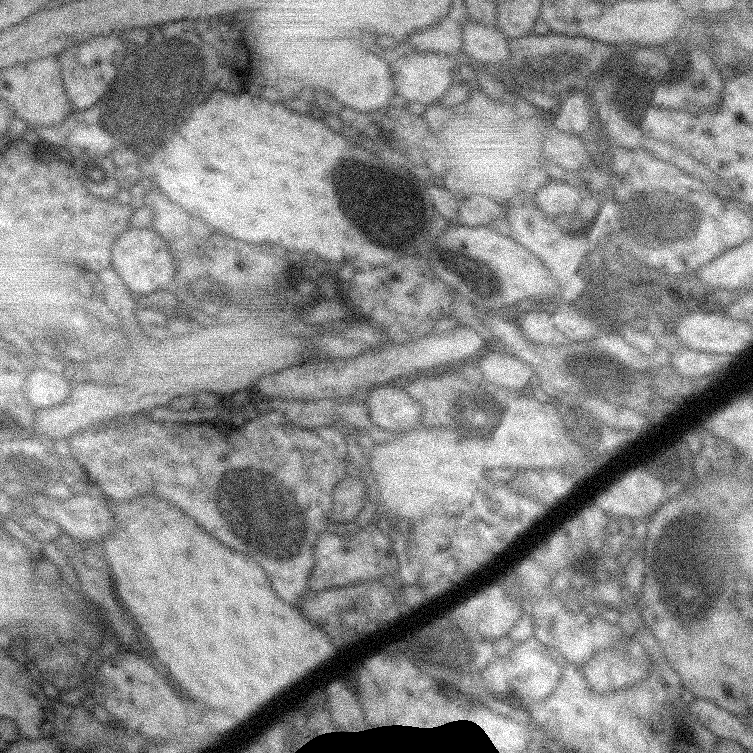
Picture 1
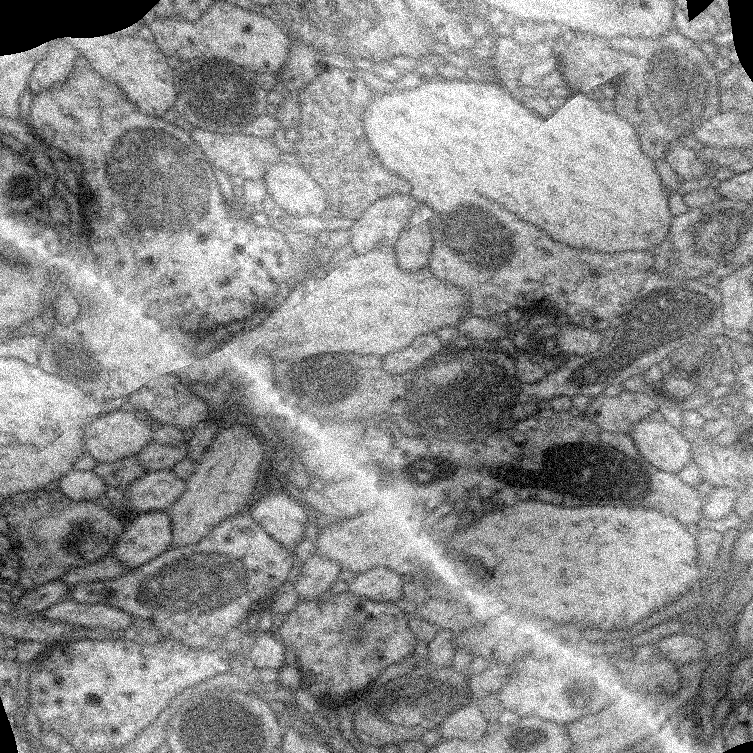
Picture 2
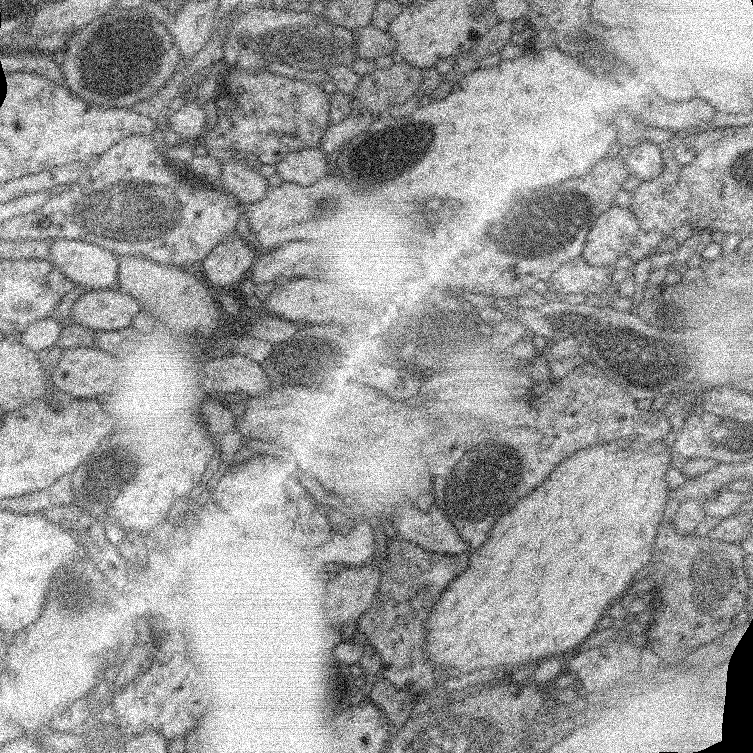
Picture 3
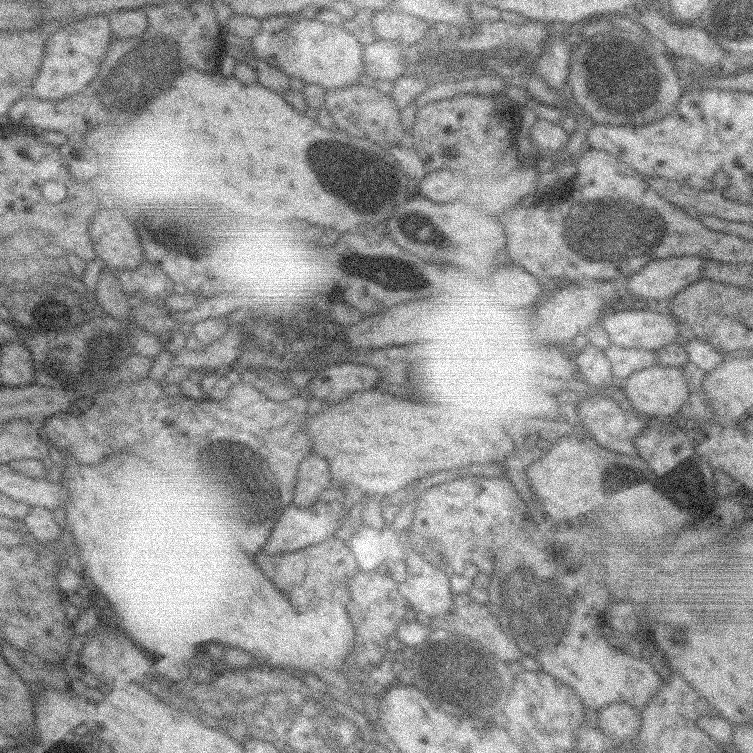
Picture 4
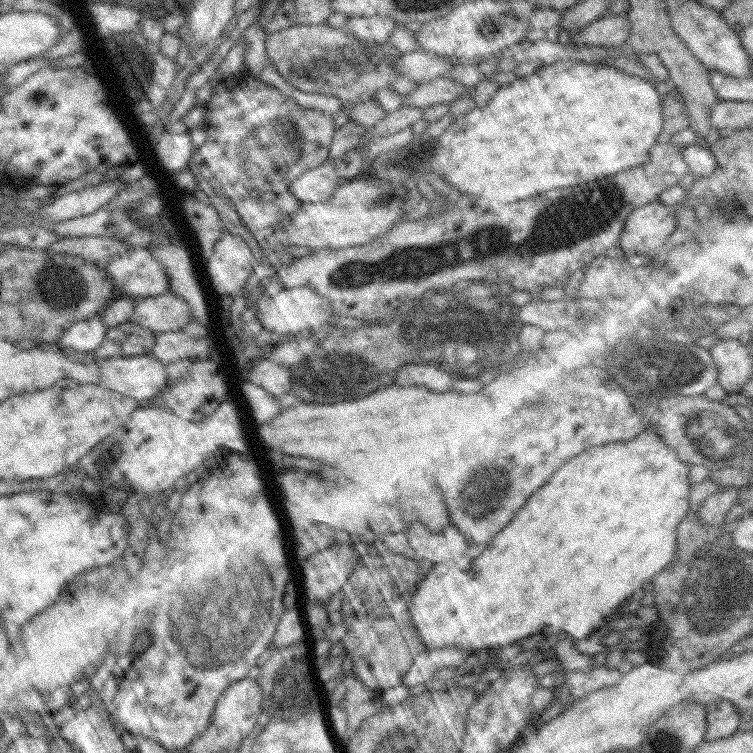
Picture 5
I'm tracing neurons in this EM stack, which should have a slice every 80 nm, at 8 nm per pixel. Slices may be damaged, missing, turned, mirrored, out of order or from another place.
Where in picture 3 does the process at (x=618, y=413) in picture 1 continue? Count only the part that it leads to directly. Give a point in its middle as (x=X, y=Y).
(x=233, y=374)

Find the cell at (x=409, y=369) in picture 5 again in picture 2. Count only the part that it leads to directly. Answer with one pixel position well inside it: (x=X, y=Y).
(x=421, y=347)

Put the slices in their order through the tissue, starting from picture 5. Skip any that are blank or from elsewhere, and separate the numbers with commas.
5, 2, 3, 4, 1

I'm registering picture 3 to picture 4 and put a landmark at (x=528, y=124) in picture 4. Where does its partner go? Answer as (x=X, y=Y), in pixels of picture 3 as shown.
(x=212, y=105)

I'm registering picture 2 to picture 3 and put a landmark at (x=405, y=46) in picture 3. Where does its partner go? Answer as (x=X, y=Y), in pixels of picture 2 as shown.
(x=500, y=679)

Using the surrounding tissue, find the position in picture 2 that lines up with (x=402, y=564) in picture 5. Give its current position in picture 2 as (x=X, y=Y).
(x=377, y=188)

